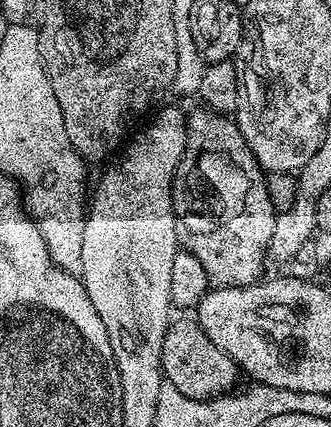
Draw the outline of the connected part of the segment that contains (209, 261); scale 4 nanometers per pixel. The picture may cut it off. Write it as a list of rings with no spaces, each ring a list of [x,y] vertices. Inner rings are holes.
[[[207,111],[207,116],[199,120],[189,121],[186,129],[186,145],[182,151],[182,157],[178,159],[178,169],[174,172],[174,182],[170,185],[170,206],[174,209],[174,234],[177,243],[187,252],[191,252],[200,260],[200,266],[204,266],[206,277],[210,279],[214,288],[243,288],[249,284],[256,284],[263,279],[262,263],[268,260],[270,239],[274,233],[274,217],[276,215],[270,195],[266,189],[266,176],[263,168],[258,165],[258,160],[250,153],[250,147],[242,136],[237,123],[229,115],[219,114],[215,111]]]

